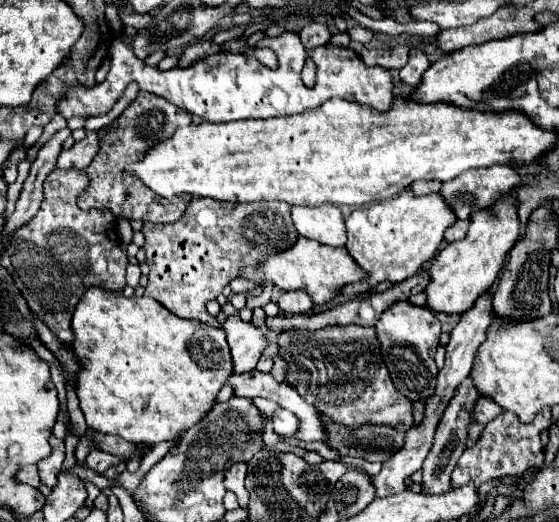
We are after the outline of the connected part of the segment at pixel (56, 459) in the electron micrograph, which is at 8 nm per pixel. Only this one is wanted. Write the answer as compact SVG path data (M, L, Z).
M51 437L49 443L51 443L53 451L51 451L49 457L39 461L37 467L39 467L41 483L47 485L47 487L55 487L57 475L61 473L61 465L63 465L63 459L65 459L65 443L63 443L63 439L57 439L57 437Z

